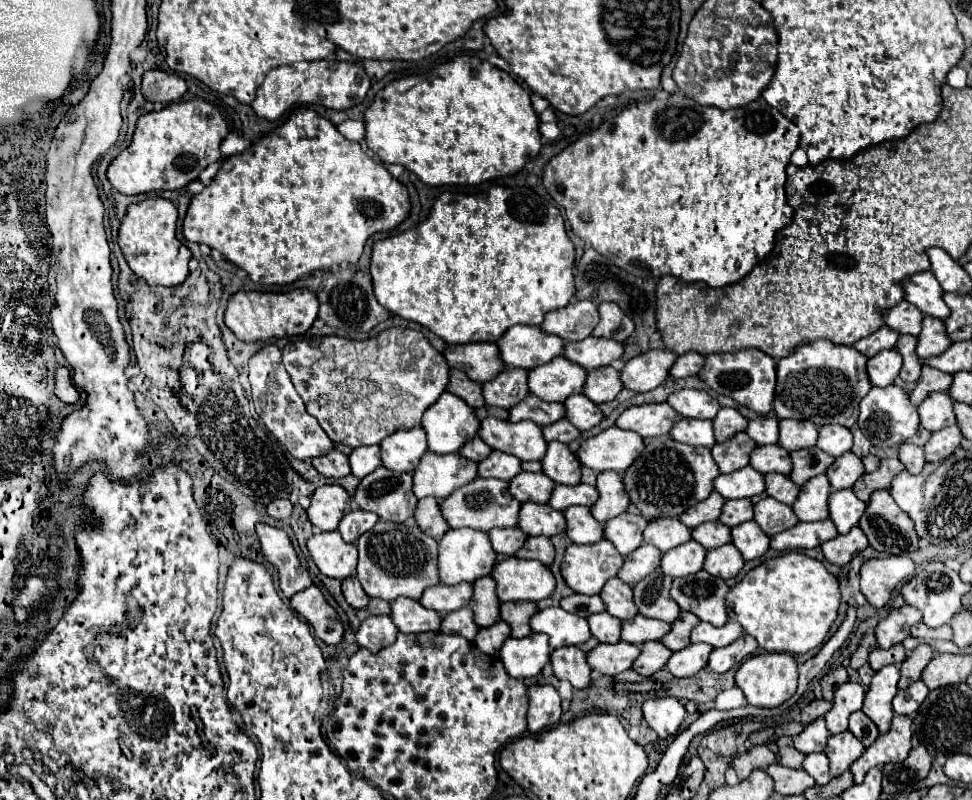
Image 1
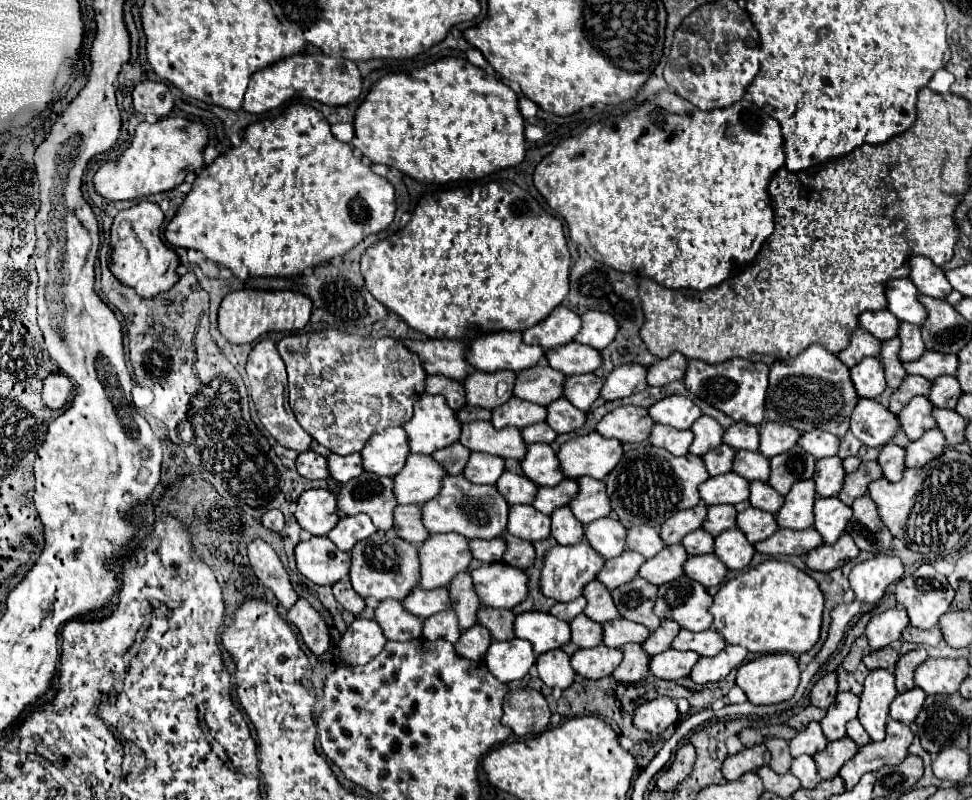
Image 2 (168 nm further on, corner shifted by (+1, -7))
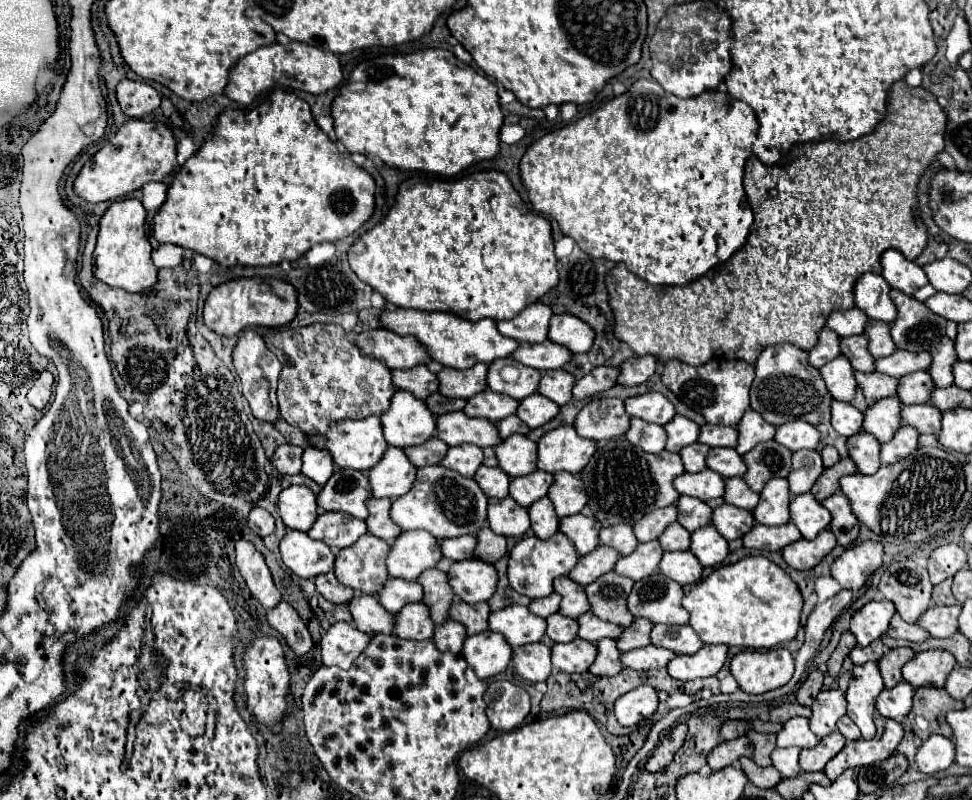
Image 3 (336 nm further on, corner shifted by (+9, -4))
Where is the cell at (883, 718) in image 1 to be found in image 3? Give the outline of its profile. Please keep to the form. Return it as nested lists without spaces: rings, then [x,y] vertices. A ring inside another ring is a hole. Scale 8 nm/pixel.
[[[868,661],[866,665],[856,665],[852,669],[850,685],[846,691],[848,701],[846,715],[862,731],[862,739],[872,739],[876,735],[874,701],[882,689],[884,689],[882,675],[874,661]]]

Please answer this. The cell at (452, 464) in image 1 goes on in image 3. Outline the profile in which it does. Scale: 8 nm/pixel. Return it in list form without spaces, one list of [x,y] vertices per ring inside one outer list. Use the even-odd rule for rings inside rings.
[[[388,447],[382,459],[368,471],[368,481],[372,487],[372,497],[388,497],[398,499],[398,495],[404,495],[410,491],[410,483],[414,483],[416,469],[410,461],[406,461],[406,455],[402,455],[402,449]]]

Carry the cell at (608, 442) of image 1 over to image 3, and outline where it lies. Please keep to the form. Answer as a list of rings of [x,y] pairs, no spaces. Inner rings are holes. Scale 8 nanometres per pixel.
[[[570,425],[548,431],[538,439],[536,445],[538,469],[548,473],[568,471],[572,475],[578,475],[578,471],[586,467],[590,455],[594,455],[596,451],[596,443],[590,439],[582,439]]]

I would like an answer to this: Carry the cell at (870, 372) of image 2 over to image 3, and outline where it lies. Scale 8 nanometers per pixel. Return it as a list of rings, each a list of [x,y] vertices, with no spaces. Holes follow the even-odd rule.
[[[838,355],[836,359],[832,359],[824,367],[820,367],[820,375],[822,375],[832,399],[852,401],[858,385],[854,379],[854,369],[850,367],[850,363],[846,363],[846,359],[842,359],[842,355]]]

